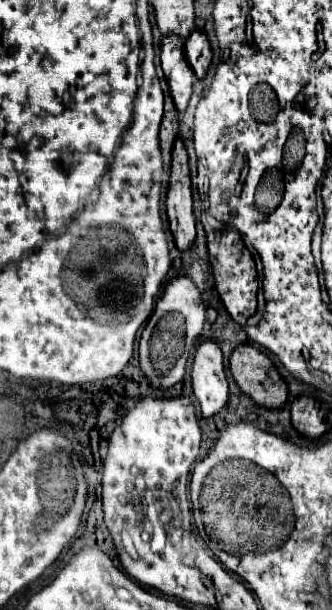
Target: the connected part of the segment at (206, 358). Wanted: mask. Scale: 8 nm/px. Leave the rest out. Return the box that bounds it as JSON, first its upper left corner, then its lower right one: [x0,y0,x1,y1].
[192,342,228,416]

